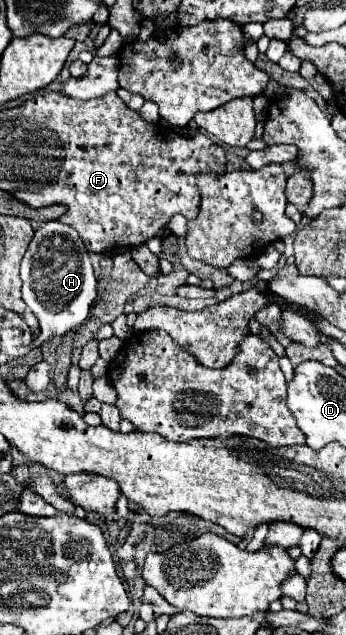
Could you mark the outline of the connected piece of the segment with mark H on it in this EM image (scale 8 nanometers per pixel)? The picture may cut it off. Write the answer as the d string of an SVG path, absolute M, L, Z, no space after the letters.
M49 220L35 232L21 262L21 280L23 300L37 316L41 330L33 348L53 336L63 336L79 328L87 320L91 304L97 298L97 278L89 260L89 250L77 230L59 220Z

